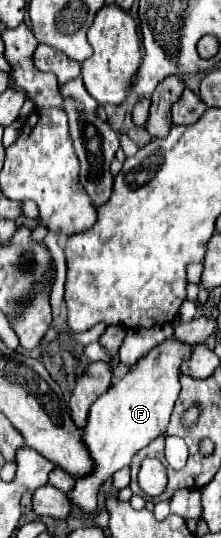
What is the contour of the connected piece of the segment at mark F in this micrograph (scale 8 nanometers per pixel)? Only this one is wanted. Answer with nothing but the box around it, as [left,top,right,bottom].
[67,339,193,513]

